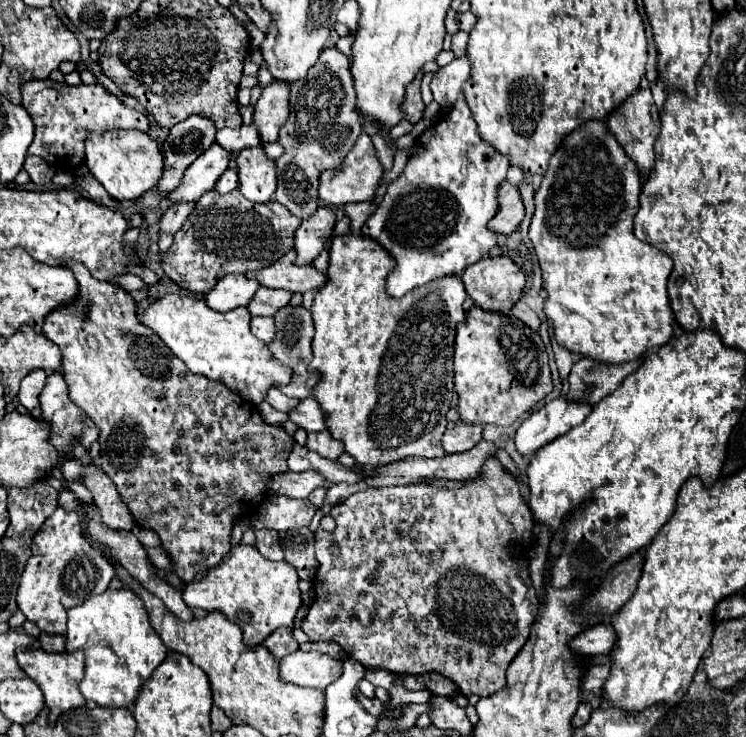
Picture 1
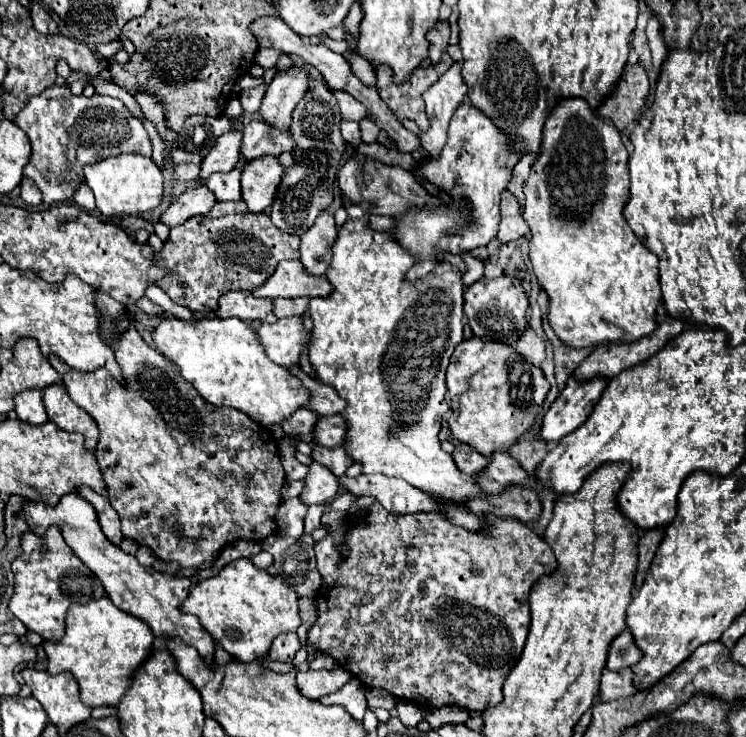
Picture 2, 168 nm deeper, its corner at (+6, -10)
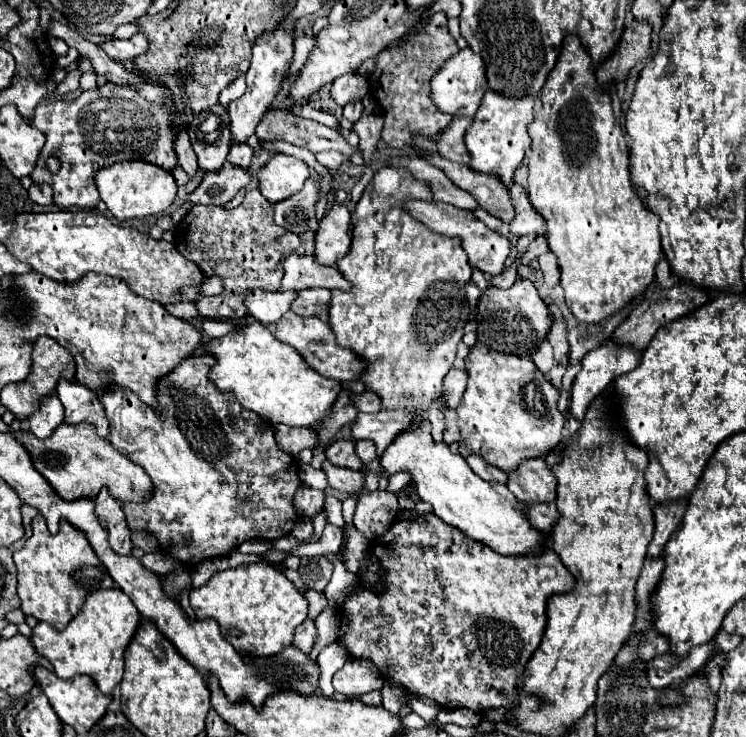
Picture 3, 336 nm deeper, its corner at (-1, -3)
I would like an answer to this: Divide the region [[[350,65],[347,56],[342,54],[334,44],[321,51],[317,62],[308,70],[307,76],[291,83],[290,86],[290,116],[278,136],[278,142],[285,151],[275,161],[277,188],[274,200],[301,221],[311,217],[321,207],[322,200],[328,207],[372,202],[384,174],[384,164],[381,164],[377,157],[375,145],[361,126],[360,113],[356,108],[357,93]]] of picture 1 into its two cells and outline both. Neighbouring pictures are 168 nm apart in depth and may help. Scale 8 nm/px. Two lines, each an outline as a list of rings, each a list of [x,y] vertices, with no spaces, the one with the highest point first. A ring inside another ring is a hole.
[[[334,44],[321,51],[317,62],[308,70],[307,76],[291,83],[290,86],[290,116],[288,116],[287,123],[279,131],[278,136],[278,142],[285,151],[275,161],[277,188],[274,193],[274,200],[301,221],[311,217],[321,207],[322,200],[320,200],[318,188],[323,172],[340,168],[343,160],[352,150],[361,133],[364,132],[361,126],[360,113],[356,108],[357,93],[355,92],[350,65],[347,56],[342,54]]]
[[[363,132],[345,160],[343,160],[341,167],[323,172],[318,188],[320,200],[323,200],[328,207],[344,207],[348,203],[372,202],[373,198],[376,197],[375,192],[379,188],[384,170],[384,164],[381,164],[379,157],[377,157],[376,148],[371,137]]]

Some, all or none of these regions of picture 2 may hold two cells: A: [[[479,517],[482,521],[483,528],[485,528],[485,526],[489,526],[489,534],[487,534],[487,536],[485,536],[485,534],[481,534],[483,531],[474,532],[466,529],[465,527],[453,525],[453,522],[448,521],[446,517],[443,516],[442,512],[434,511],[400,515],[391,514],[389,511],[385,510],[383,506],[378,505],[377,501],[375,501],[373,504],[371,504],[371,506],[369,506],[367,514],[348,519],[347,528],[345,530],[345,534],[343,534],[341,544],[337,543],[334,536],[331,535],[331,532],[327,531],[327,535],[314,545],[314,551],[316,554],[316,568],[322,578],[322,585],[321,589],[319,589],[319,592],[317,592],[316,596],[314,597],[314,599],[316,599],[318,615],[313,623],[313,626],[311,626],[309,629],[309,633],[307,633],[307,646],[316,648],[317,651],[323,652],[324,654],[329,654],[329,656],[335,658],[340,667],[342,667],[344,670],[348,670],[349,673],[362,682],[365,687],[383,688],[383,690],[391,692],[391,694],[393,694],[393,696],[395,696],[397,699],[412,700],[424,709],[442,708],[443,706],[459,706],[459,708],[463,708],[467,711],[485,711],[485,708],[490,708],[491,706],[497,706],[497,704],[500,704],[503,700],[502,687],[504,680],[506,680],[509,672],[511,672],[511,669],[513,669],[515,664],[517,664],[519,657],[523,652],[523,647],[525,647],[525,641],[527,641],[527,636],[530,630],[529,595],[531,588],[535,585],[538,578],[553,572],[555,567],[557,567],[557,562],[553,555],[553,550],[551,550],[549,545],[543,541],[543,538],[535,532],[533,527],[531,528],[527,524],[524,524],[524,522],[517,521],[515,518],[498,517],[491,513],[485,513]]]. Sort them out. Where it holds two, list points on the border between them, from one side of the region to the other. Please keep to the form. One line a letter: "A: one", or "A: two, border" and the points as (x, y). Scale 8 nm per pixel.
A: one

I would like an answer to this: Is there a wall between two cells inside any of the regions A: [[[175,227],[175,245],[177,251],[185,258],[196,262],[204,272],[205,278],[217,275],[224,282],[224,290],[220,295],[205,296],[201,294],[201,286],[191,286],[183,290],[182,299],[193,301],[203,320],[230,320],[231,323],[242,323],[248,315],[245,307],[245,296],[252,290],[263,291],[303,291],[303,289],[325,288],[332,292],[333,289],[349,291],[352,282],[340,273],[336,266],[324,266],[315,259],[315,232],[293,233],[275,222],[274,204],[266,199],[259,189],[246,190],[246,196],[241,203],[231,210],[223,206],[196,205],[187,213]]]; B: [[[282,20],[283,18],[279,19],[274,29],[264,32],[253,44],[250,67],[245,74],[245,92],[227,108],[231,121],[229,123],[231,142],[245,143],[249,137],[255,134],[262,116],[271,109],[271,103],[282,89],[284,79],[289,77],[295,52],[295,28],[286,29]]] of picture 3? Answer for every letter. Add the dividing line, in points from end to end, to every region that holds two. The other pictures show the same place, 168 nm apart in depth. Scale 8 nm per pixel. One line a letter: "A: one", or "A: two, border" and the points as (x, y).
A: two, border (313, 255), (292, 252), (283, 261), (283, 273), (279, 289)
B: one

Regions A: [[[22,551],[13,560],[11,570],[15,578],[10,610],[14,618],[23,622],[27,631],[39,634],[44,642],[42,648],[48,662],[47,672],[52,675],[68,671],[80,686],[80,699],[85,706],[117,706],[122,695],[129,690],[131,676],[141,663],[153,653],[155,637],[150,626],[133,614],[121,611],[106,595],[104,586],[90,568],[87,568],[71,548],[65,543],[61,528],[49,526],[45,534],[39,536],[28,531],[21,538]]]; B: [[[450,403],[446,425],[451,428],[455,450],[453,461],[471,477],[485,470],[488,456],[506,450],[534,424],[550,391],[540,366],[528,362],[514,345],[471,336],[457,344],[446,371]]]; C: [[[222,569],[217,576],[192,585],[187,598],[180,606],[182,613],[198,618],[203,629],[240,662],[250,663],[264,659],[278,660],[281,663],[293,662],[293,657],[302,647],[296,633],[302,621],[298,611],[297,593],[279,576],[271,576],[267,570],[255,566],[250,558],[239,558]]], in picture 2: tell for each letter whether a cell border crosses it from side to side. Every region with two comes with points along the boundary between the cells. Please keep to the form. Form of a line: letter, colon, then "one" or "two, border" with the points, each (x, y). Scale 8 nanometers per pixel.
A: two, border (106, 595), (88, 602), (73, 603), (65, 613), (62, 636), (56, 641), (44, 641)
B: two, border (455, 442), (468, 444), (487, 457)
C: two, border (295, 632), (280, 633), (268, 647), (266, 658)

